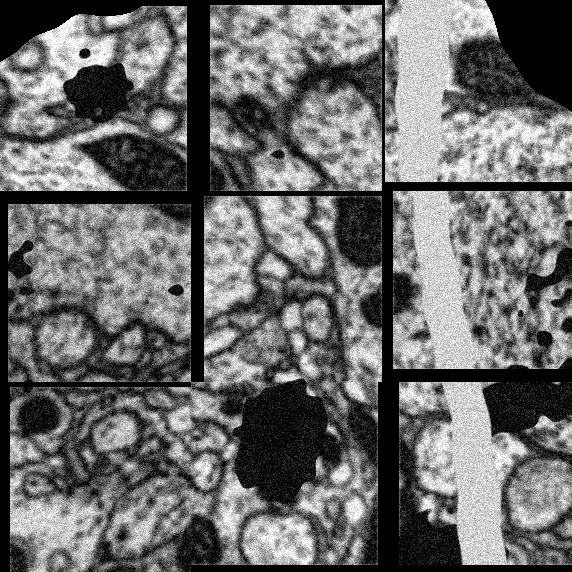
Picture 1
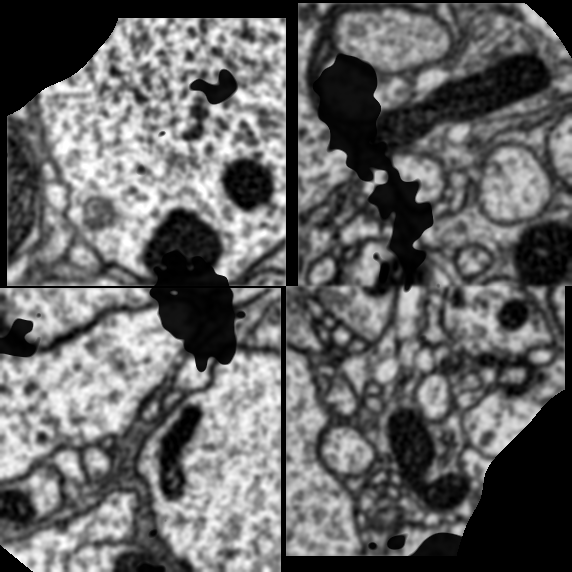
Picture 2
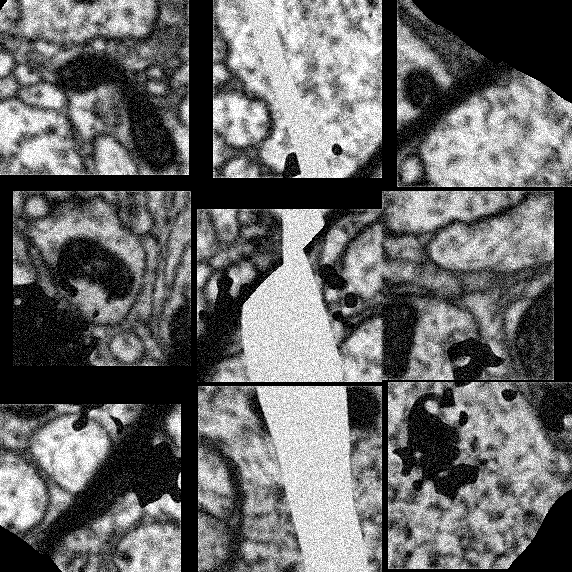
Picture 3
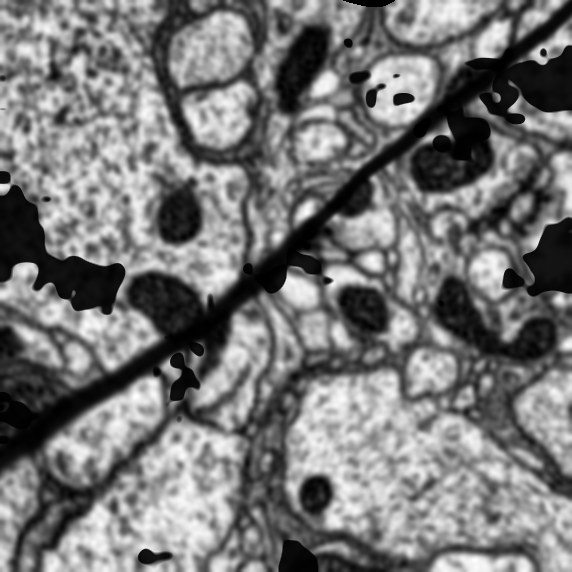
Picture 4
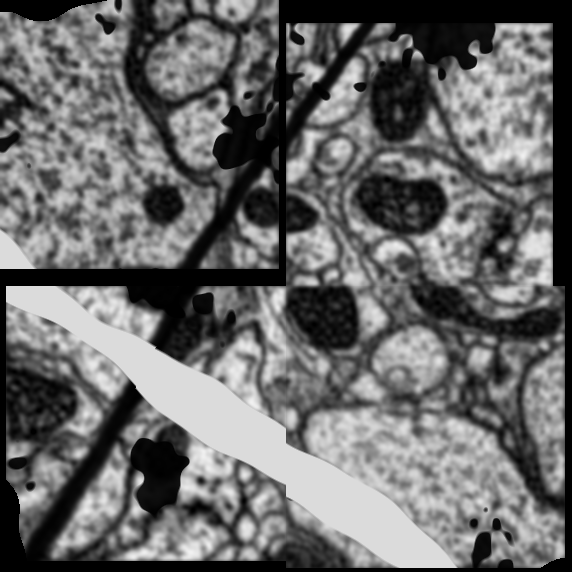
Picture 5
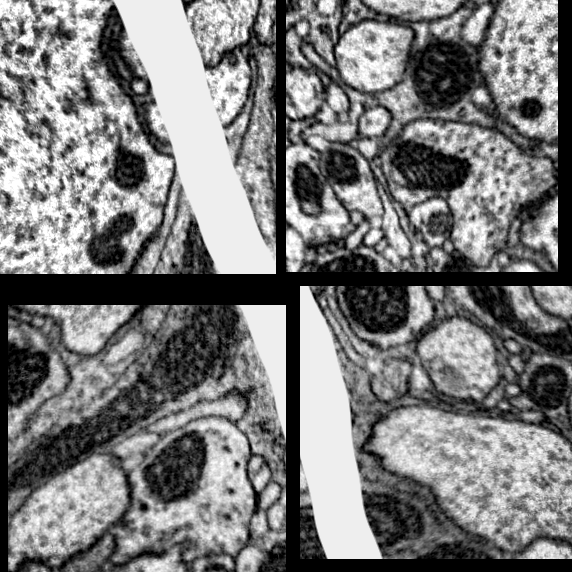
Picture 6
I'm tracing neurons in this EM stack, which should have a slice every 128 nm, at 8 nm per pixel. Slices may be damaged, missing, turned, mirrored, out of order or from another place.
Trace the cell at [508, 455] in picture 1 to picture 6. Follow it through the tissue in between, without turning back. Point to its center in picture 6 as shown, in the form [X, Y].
[222, 91]

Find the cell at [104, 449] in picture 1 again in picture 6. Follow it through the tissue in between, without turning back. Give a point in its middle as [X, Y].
[557, 290]

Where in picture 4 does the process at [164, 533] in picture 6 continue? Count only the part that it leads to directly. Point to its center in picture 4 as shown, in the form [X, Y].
[229, 337]

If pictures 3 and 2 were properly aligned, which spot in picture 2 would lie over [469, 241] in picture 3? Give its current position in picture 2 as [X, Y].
[90, 297]

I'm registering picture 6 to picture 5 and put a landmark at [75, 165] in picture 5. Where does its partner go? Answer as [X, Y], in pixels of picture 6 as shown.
[50, 149]

